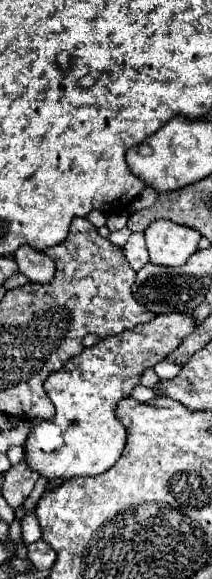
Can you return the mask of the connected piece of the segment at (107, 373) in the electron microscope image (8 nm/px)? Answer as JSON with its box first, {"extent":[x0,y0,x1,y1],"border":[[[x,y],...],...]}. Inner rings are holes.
{"extent":[24,313,194,479],"border":[[[186,313],[156,315],[152,321],[122,331],[120,335],[102,337],[94,347],[86,347],[82,355],[74,355],[62,371],[54,371],[44,383],[46,395],[56,405],[52,419],[32,419],[30,433],[24,443],[24,461],[44,479],[94,477],[108,471],[122,455],[126,429],[114,417],[114,407],[122,397],[138,385],[144,369],[164,361],[186,335],[194,329],[194,321]]]}

